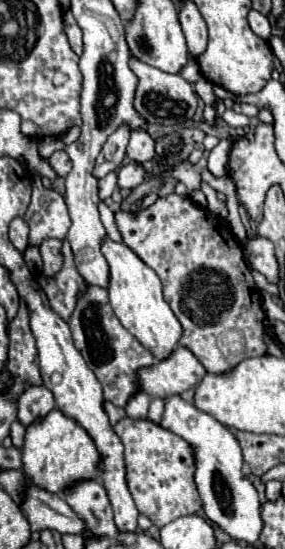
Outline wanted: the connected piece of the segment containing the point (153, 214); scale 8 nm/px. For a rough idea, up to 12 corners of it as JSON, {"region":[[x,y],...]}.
{"region":[[179,194],[115,212],[207,372],[267,354],[225,220]]}

